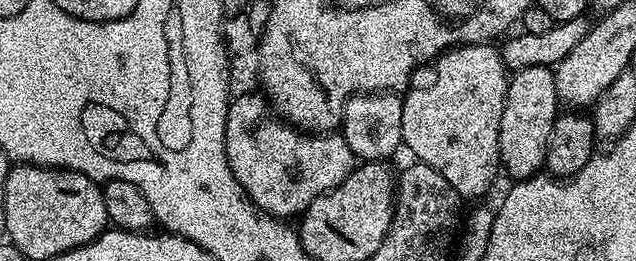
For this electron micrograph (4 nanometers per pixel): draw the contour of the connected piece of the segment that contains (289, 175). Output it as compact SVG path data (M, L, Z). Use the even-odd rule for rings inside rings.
M243 92L234 97L227 105L225 122L225 154L237 182L255 205L276 218L298 217L321 194L337 187L357 167L353 150L345 142L342 134L308 134L276 118L273 109L264 93Z

